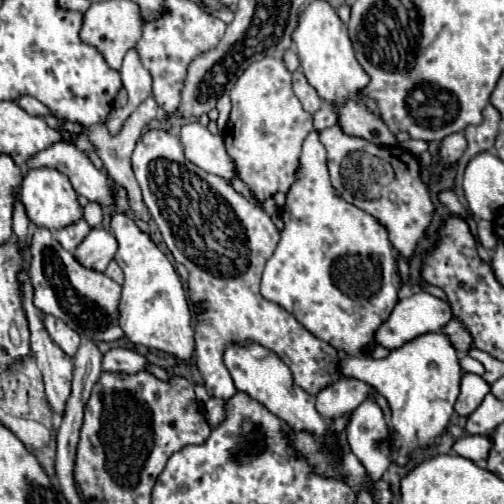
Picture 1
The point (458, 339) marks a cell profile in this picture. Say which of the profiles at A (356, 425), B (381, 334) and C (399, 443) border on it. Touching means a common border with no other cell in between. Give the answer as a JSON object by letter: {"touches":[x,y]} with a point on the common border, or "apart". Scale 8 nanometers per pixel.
{"A":"apart","B":{"touches":[446,323]},"C":{"touches":[451,343]}}

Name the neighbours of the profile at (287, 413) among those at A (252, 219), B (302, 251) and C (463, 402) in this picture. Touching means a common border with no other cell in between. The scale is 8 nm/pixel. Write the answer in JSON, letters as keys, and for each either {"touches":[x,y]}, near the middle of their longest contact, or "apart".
{"A":{"touches":[272,352]},"B":"apart","C":"apart"}

